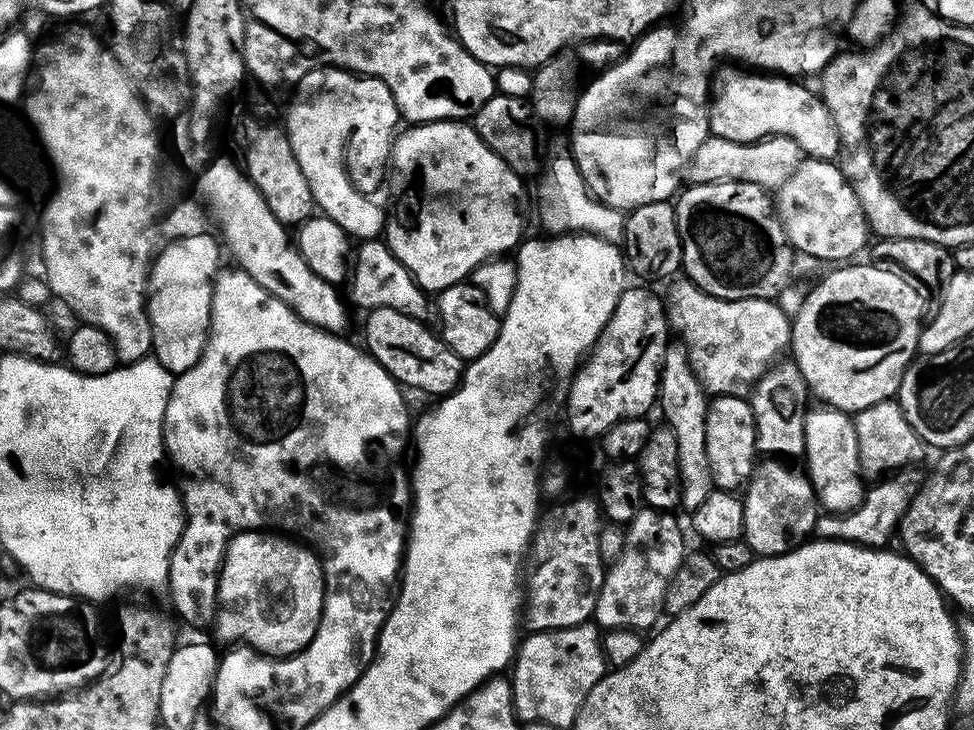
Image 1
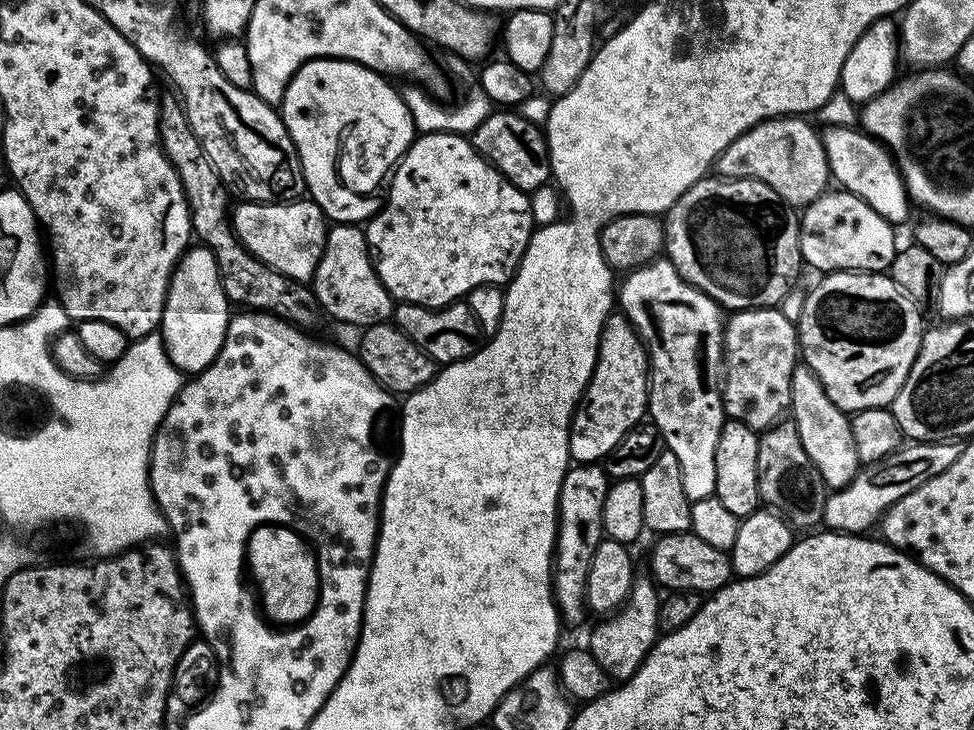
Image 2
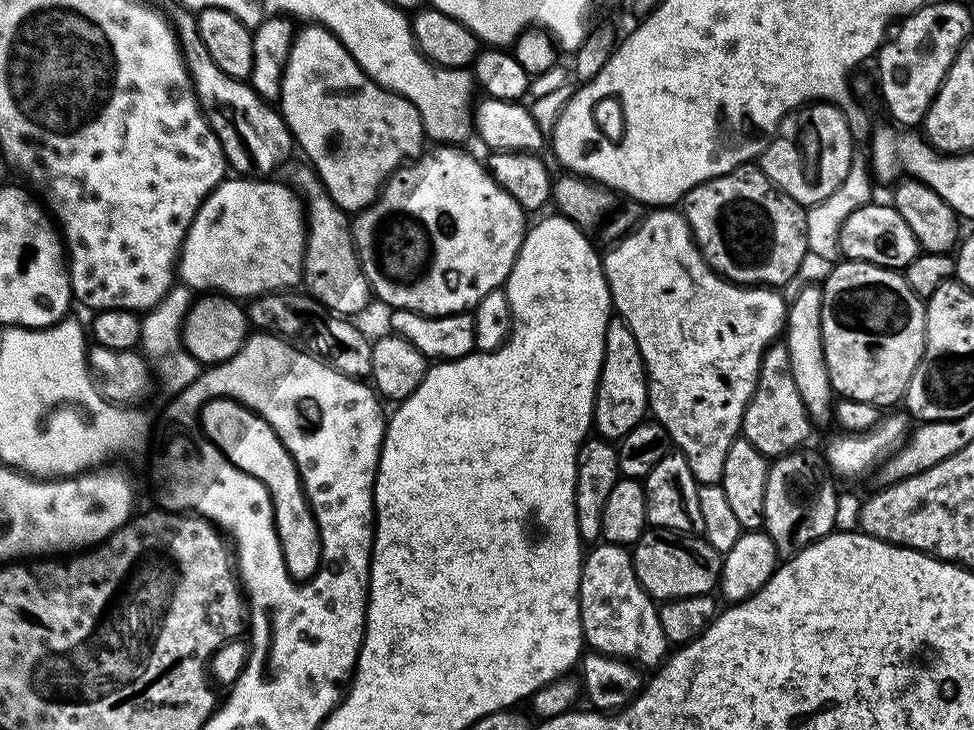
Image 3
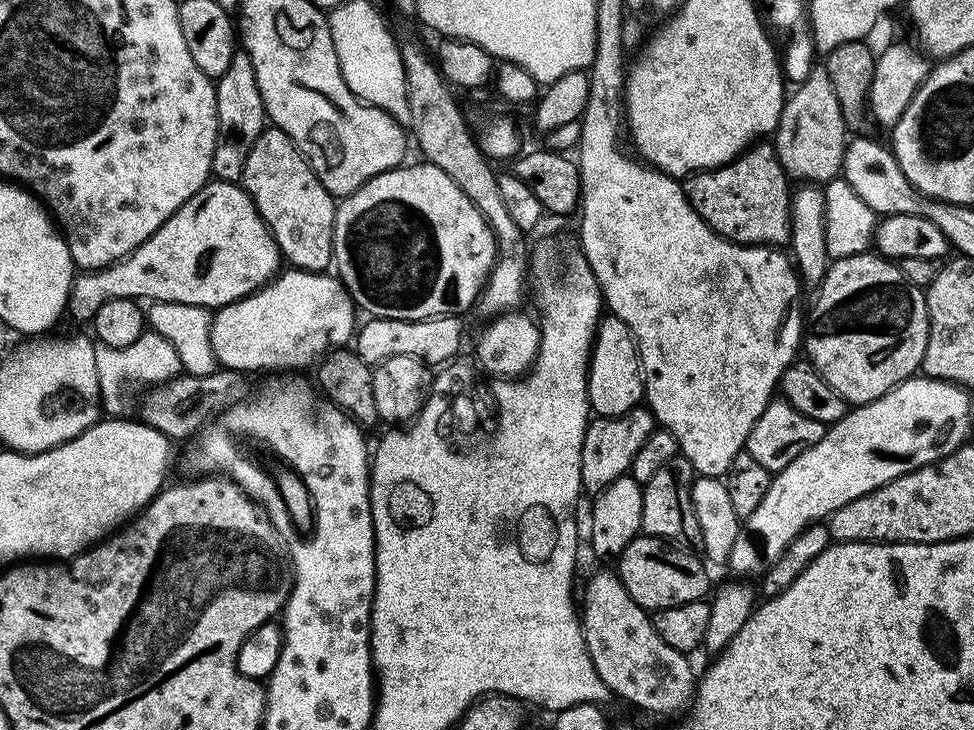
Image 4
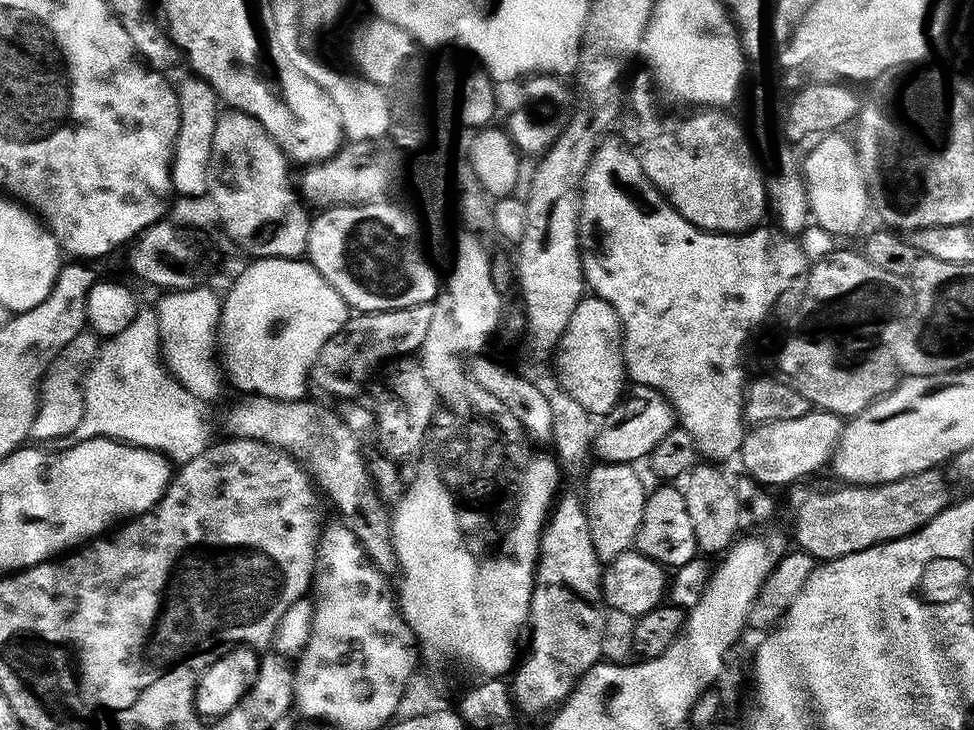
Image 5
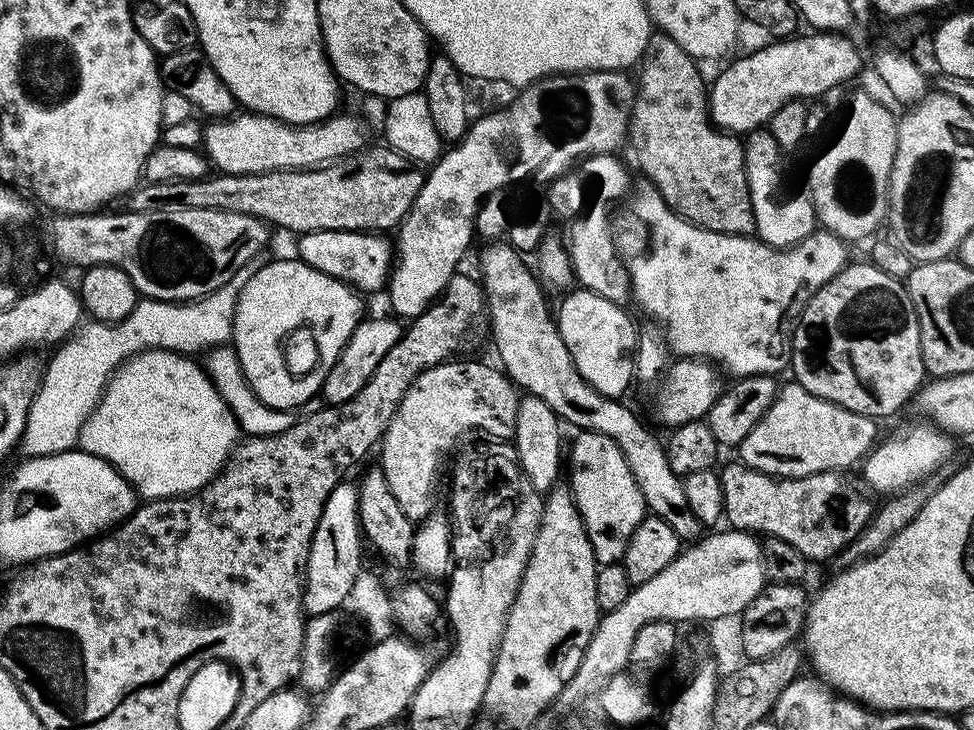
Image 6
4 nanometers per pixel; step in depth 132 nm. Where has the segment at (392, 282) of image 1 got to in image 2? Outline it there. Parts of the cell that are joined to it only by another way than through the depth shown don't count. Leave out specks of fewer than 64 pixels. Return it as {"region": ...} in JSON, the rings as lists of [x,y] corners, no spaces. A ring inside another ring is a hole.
{"region":[[[337,223],[329,227],[324,253],[316,267],[316,275],[310,281],[310,287],[318,298],[321,309],[344,324],[367,326],[383,324],[393,319],[394,301],[376,273],[363,227]]]}

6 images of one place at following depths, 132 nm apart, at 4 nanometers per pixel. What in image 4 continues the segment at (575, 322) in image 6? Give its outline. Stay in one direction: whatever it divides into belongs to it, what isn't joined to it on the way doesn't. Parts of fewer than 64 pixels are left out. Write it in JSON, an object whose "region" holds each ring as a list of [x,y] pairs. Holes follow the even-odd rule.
{"region":[[[608,314],[596,327],[596,340],[592,344],[592,358],[588,361],[588,403],[597,417],[621,416],[644,400],[644,374],[640,370],[640,354],[631,330],[617,316]]]}

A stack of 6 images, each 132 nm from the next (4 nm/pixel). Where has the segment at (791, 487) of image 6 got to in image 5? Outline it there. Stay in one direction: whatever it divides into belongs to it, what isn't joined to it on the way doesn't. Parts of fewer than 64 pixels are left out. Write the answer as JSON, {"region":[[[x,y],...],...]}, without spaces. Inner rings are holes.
{"region":[[[935,471],[919,472],[885,484],[836,486],[840,488],[793,487],[792,497],[789,498],[788,504],[792,507],[792,524],[796,527],[795,547],[799,551],[809,552],[818,562],[823,562],[842,558],[846,554],[858,554],[858,550],[866,550],[875,544],[885,544],[920,531],[925,524],[932,521],[934,515],[932,499],[936,496],[936,475]]]}

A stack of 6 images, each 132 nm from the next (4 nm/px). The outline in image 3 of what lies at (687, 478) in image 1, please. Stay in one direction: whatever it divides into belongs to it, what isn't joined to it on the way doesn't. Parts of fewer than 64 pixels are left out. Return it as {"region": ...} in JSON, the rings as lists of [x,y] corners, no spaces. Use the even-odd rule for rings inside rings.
{"region":[[[660,206],[649,212],[652,213],[649,216],[647,213],[631,232],[620,237],[603,253],[604,277],[612,295],[615,315],[623,320],[624,325],[634,334],[634,342],[638,342],[638,350],[644,359],[644,370],[648,378],[648,407],[651,415],[659,424],[666,426],[669,441],[686,458],[686,462],[690,462],[690,470],[694,474],[696,483],[699,485],[719,484],[722,478],[722,466],[726,466],[726,450],[730,450],[732,443],[741,435],[740,423],[760,377],[761,359],[766,349],[777,343],[778,337],[783,333],[786,300],[785,297],[779,296],[781,293],[777,289],[767,286],[733,284],[731,280],[726,280],[717,274],[704,261],[702,254],[692,241],[692,232],[684,220],[683,211],[672,206]]]}

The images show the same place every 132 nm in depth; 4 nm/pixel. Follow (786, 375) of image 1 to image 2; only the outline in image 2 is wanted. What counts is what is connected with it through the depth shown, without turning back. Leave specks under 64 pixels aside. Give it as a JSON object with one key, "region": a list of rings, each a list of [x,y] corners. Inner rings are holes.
{"region":[[[777,422],[760,436],[758,490],[761,501],[783,516],[793,529],[812,530],[823,521],[824,503],[830,489],[824,483],[822,474],[818,474],[814,462],[810,462],[810,454],[806,454],[795,424]]]}

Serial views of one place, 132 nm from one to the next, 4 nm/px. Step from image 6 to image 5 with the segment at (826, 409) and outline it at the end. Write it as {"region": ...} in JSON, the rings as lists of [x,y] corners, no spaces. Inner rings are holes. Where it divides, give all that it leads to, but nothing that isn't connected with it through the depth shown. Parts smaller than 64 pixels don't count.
{"region":[[[783,420],[758,424],[745,431],[744,441],[738,453],[738,460],[744,463],[743,471],[765,486],[773,486],[772,484],[792,486],[803,481],[800,480],[803,476],[818,471],[823,464],[825,467],[831,461],[836,444],[840,440],[841,425],[808,423]]]}

